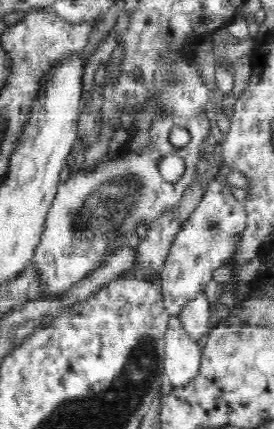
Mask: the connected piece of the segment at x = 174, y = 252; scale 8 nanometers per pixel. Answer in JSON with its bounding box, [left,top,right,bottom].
[160,180,247,317]

